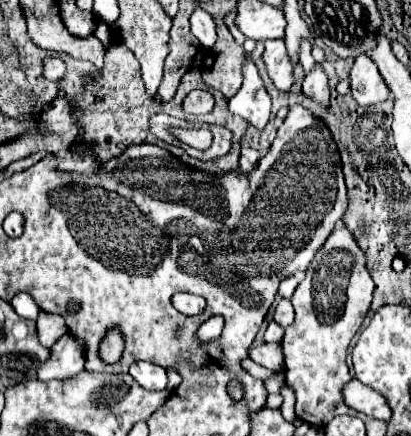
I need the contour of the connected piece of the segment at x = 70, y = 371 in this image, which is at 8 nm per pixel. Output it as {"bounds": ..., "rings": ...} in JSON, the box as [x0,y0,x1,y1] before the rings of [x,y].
{"bounds":[39,332,85,379],"rings":[[[69,332],[65,333],[65,347],[57,345],[53,349],[53,357],[39,369],[39,379],[71,379],[81,373],[85,367],[85,355],[81,353],[81,343],[73,341]]]}

